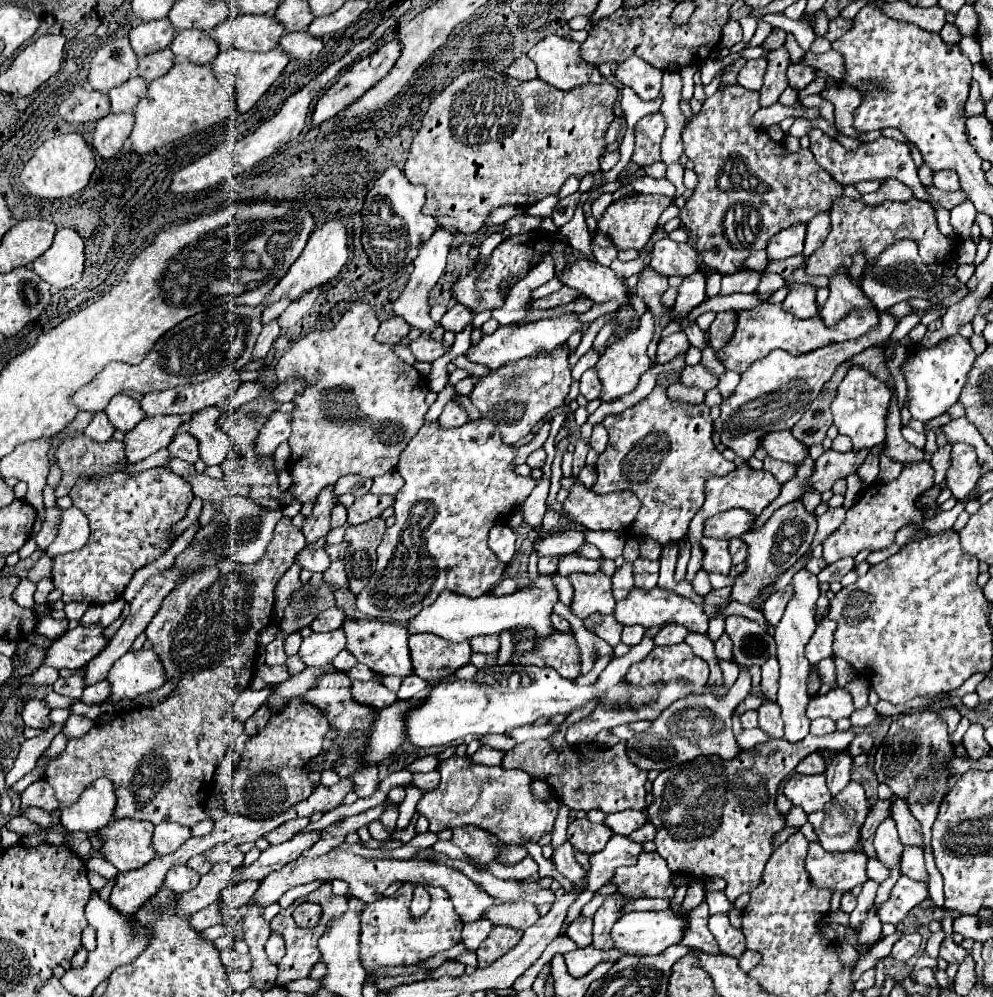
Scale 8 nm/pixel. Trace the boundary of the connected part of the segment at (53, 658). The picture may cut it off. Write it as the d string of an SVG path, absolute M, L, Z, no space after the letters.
M75 627L53 641L45 653L43 665L55 669L79 669L85 667L105 645L107 639L103 637L103 627Z

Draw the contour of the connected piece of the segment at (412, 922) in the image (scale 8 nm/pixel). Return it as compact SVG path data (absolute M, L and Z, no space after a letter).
M403 883L397 893L391 897L383 897L377 903L371 903L361 913L361 963L367 971L385 967L385 965L415 965L427 957L443 953L453 945L461 943L463 921L457 915L449 893L443 887L423 885L431 895L431 909L415 917L411 915L411 897L415 883Z

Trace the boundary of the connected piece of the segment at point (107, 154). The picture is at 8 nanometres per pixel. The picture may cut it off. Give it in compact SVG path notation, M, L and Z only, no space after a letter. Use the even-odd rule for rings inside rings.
M111 113L99 119L93 133L93 149L103 159L111 159L129 137L133 129L133 121L135 117L131 113L119 113L119 115Z

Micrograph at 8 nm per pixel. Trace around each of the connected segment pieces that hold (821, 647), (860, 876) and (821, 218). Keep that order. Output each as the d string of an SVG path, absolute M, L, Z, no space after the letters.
M823 619L823 623L817 625L817 631L813 633L811 641L805 647L805 657L809 659L811 665L817 665L821 659L827 659L833 655L831 645L833 645L833 631L835 631L835 623L829 619Z
M811 843L807 873L813 887L829 889L831 893L849 893L867 881L867 861L865 853L829 853L819 843Z
M815 215L811 223L807 223L807 235L805 235L805 249L803 255L813 255L827 239L829 235L829 215Z

